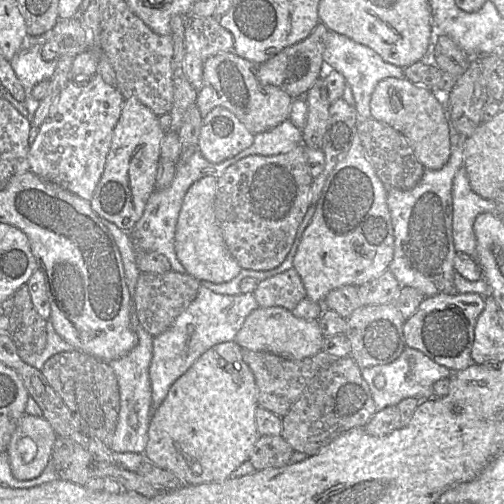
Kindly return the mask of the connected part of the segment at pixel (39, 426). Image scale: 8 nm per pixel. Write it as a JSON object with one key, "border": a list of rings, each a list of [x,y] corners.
{"border":[[[24,414],[6,448],[12,475],[21,481],[38,477],[51,461],[56,437],[46,419]]]}

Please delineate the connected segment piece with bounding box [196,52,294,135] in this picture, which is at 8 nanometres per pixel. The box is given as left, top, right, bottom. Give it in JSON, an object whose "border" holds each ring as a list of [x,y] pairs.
{"border":[[[222,52],[207,59],[196,100],[201,117],[222,106],[232,112],[253,135],[269,131],[288,120],[294,99],[277,86],[262,84],[257,78],[257,68],[258,65],[234,52]]]}

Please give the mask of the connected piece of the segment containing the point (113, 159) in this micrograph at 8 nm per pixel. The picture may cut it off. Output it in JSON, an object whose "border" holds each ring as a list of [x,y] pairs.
{"border":[[[138,99],[124,100],[121,116],[114,128],[104,171],[90,200],[93,211],[130,232],[142,217],[148,198],[155,190],[161,142],[165,135],[156,116]]]}

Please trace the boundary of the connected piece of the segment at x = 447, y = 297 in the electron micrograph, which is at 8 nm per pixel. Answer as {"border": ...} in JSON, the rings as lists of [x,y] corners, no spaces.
{"border":[[[477,293],[437,294],[425,297],[403,327],[406,346],[419,350],[436,363],[458,372],[471,366],[477,319],[485,308],[485,298]]]}

